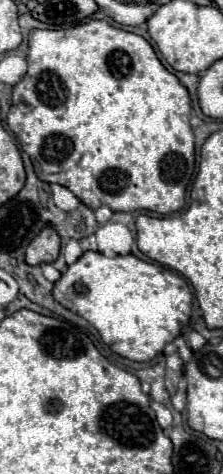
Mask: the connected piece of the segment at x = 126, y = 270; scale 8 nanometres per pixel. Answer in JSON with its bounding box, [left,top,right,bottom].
[53,252,193,362]

